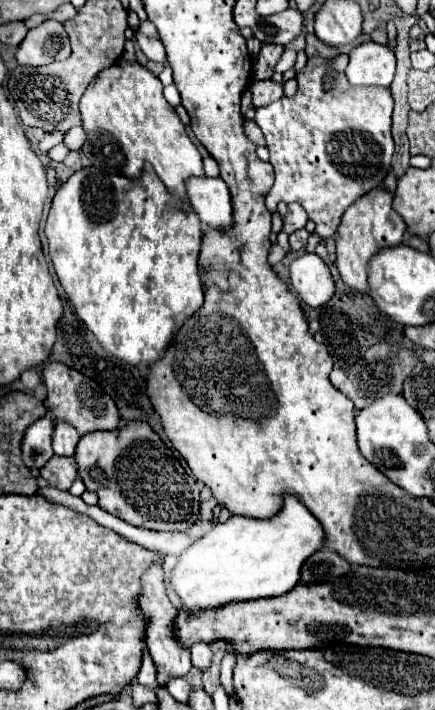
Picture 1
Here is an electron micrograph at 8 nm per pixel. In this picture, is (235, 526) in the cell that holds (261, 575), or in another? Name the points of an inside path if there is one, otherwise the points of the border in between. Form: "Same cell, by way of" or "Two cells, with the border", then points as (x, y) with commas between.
Same cell, by way of (243, 550)

